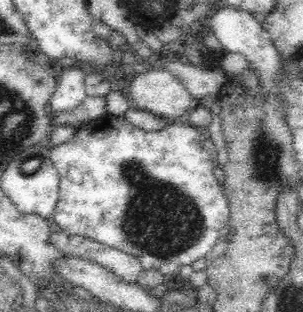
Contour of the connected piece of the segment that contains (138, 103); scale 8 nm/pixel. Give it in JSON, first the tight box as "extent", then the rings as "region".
{"extent":[128,68,194,123],"region":[[[145,68],[143,72],[138,72],[130,82],[128,90],[136,109],[151,112],[155,117],[168,123],[186,120],[194,102],[194,97],[188,92],[184,83],[162,68]]]}

